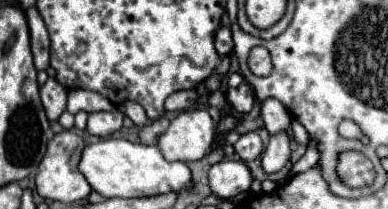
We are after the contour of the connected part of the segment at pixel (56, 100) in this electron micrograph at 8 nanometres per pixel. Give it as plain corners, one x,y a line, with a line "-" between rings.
47,69
49,79
45,85
41,85
41,101
45,105
45,113
49,117
49,121
57,121
59,115
65,111
67,107
67,87
63,87
57,77
55,77
55,69

